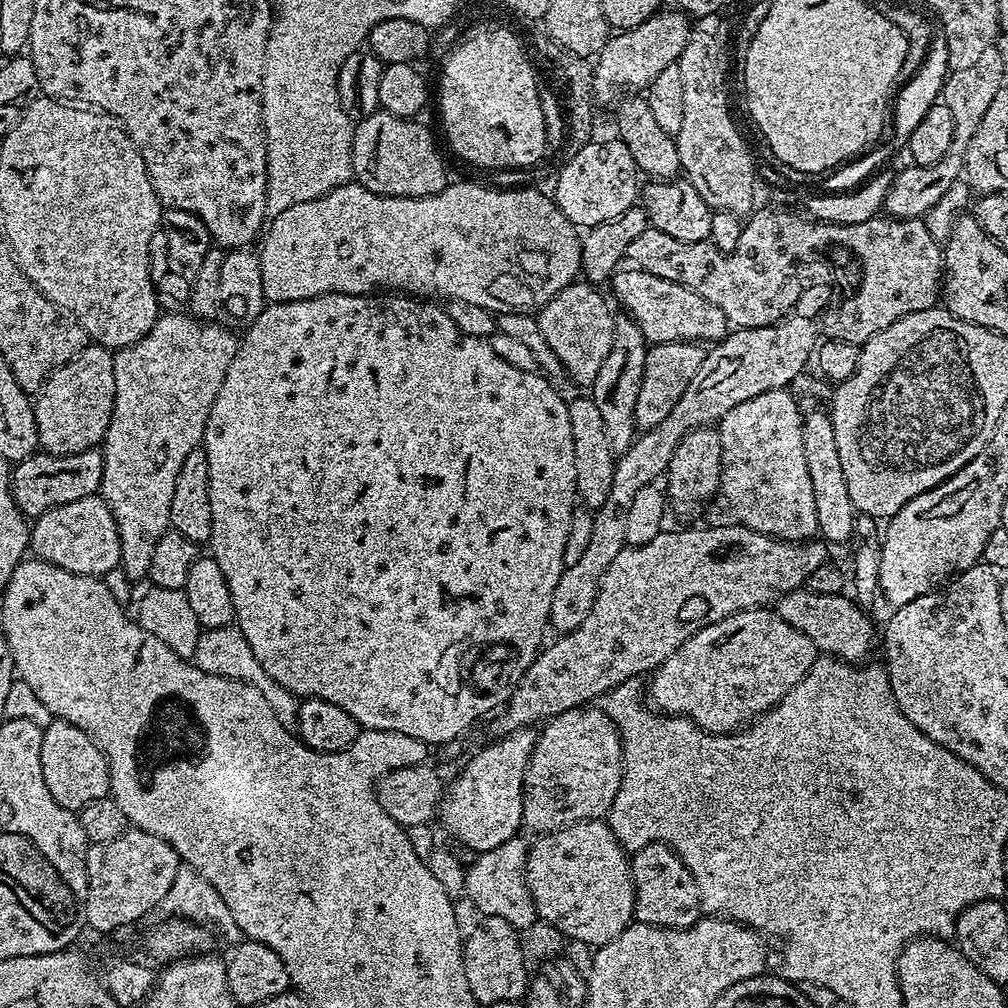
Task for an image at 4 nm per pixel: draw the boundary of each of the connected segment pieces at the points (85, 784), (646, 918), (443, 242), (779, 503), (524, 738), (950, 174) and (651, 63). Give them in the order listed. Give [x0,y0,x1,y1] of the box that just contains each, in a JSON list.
[[42,719,112,810],[630,844,701,928],[258,182,581,314],[720,388,818,542],[438,727,537,853],[883,46,1005,220],[592,10,694,104]]

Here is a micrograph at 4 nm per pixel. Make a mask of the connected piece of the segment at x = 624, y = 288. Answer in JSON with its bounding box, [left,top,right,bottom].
[610,270,730,345]

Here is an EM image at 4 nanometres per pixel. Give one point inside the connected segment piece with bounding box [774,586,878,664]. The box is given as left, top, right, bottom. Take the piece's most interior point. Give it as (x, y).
(838, 626)

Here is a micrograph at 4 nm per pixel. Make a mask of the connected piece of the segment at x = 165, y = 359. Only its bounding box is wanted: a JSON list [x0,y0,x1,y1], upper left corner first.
[99,314,237,582]

